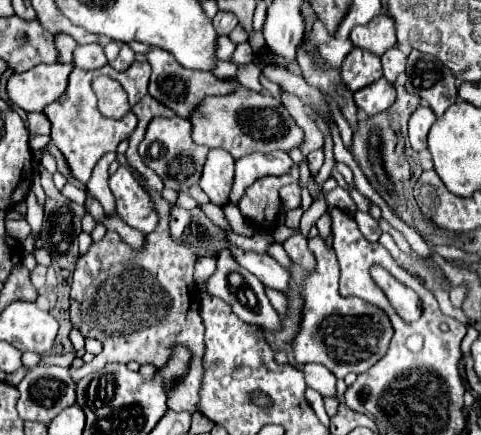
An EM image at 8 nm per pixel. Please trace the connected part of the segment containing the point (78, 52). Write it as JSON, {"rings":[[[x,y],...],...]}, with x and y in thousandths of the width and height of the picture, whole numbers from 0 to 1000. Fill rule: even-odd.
{"rings":[[[177,101],[177,106],[160,106],[156,110],[152,143],[156,143],[160,156],[202,161],[222,143],[222,133],[214,124],[214,106],[210,101]]]}

